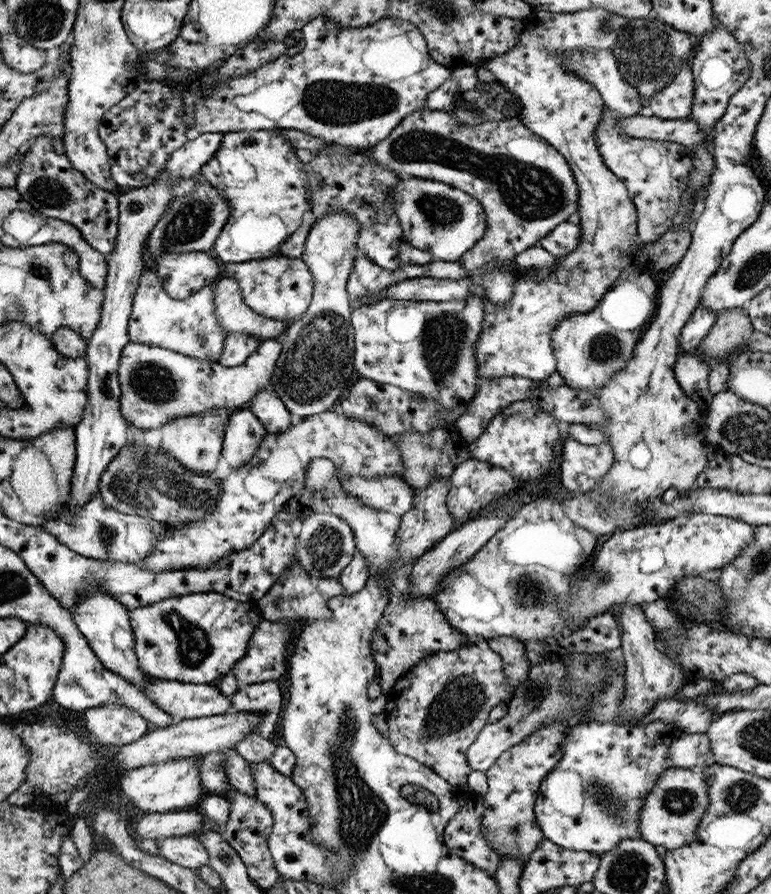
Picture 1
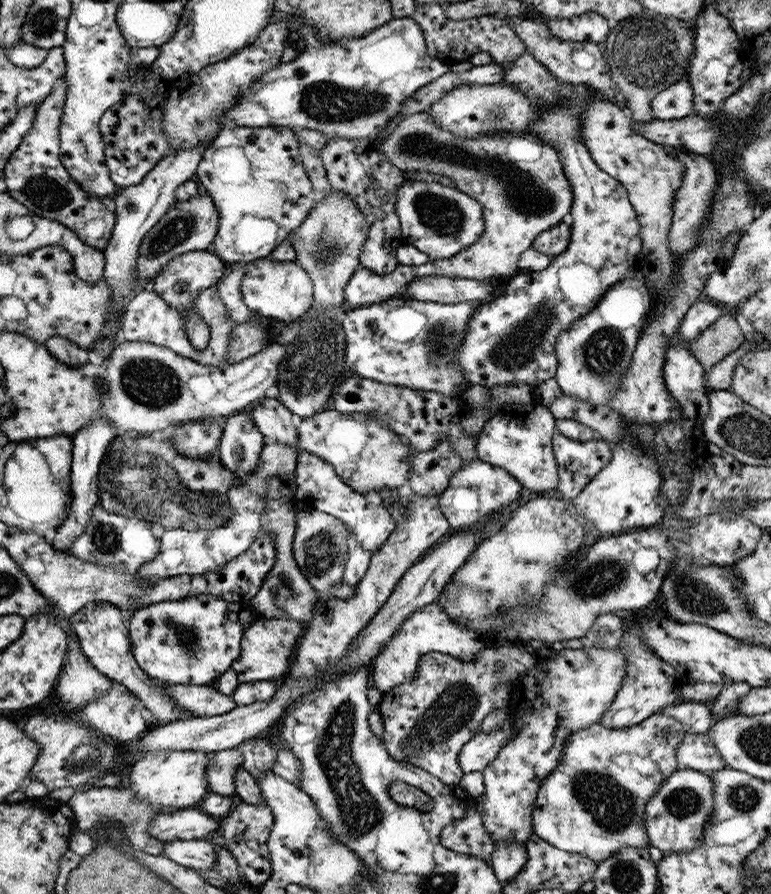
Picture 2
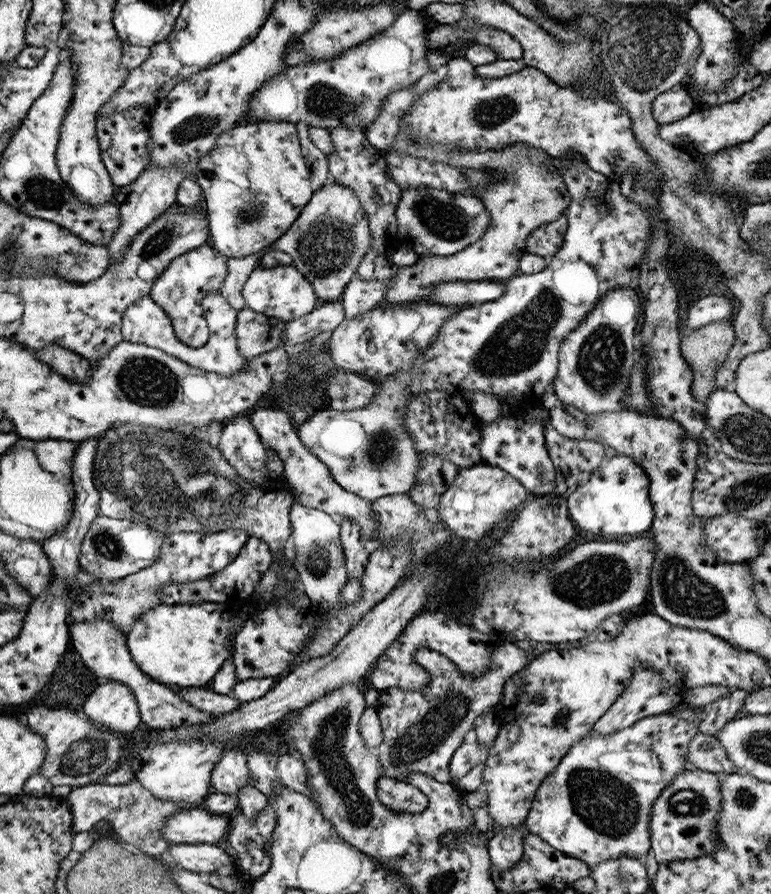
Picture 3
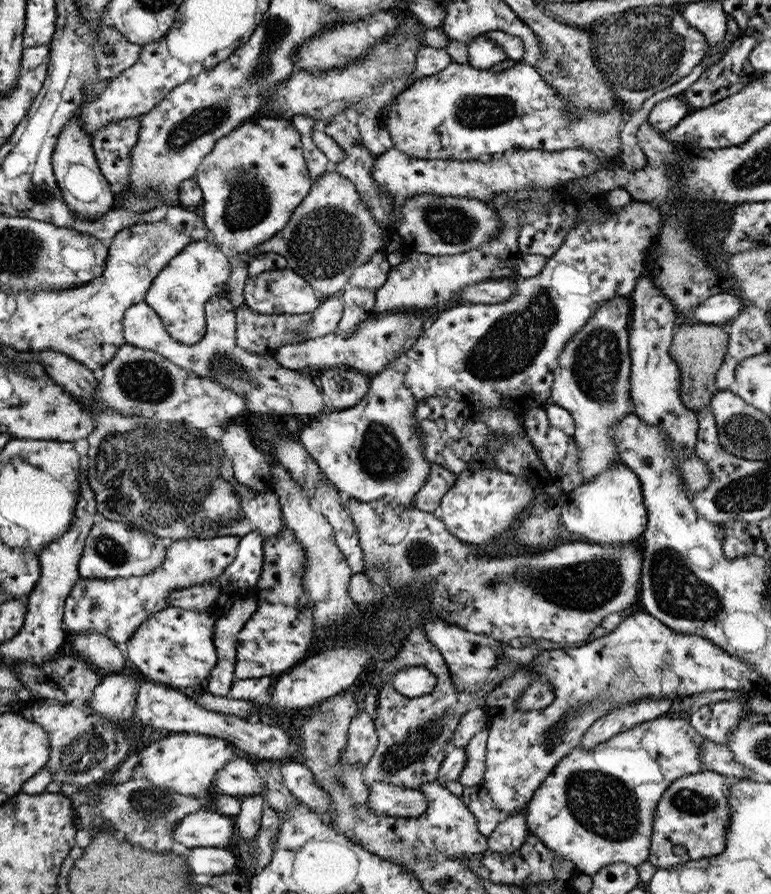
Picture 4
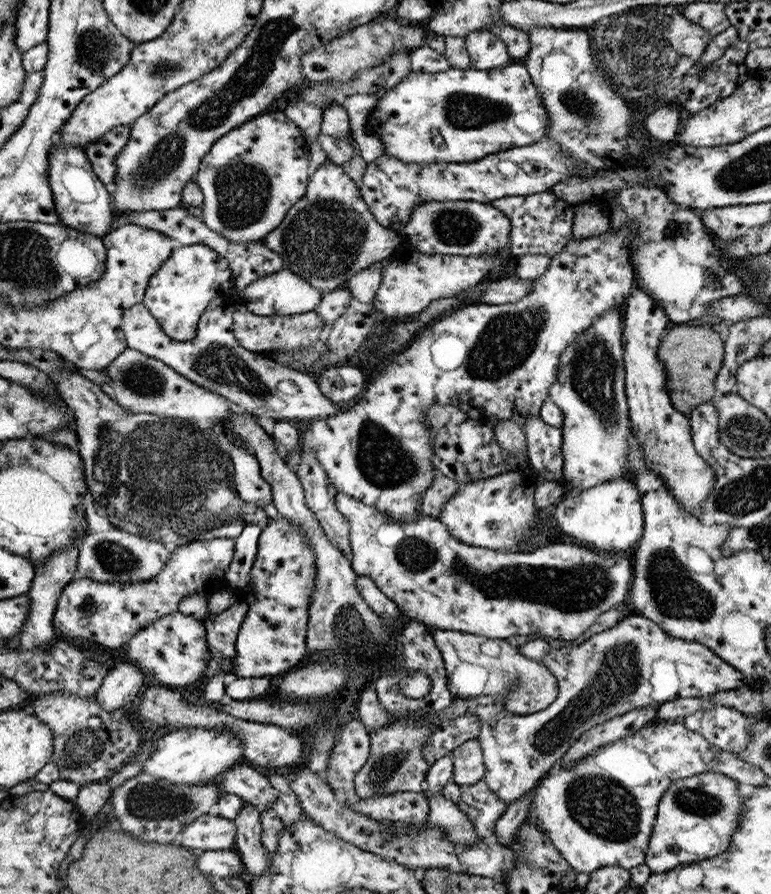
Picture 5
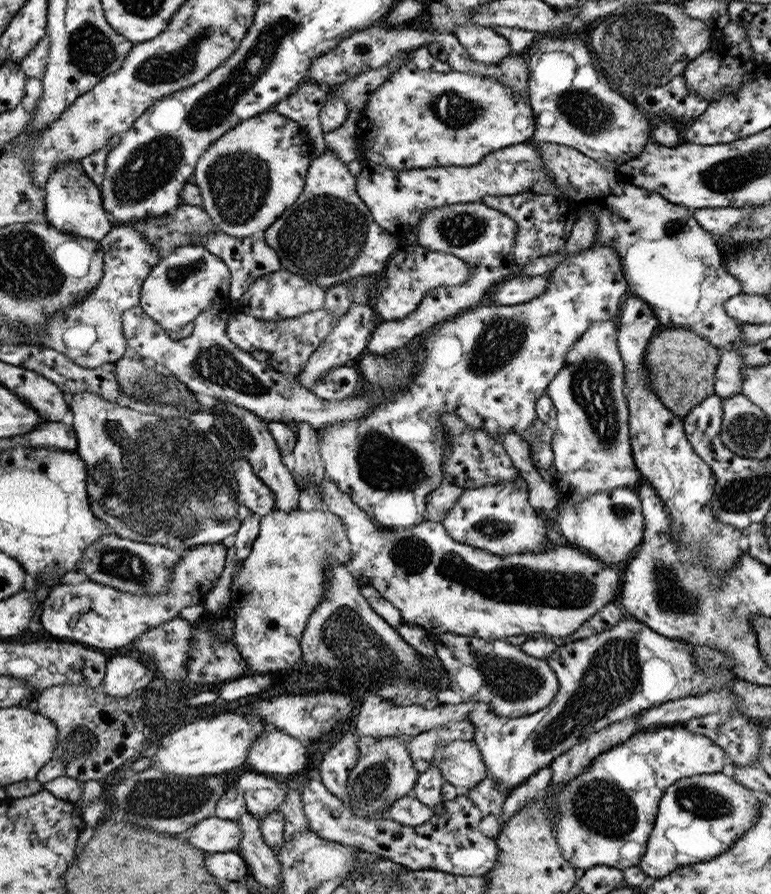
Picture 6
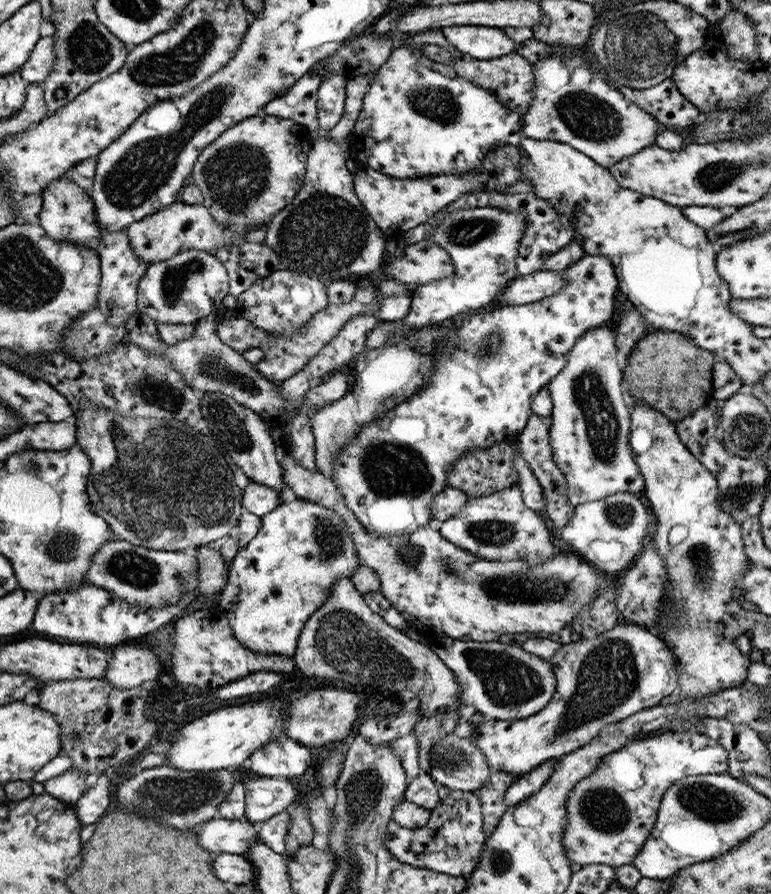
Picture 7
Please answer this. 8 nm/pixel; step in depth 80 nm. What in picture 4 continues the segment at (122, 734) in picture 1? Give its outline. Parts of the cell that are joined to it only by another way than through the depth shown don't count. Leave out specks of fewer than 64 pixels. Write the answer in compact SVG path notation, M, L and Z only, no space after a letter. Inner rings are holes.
M114 673L106 675L101 679L101 683L94 689L93 697L86 704L96 711L98 716L110 719L112 724L131 724L130 720L135 715L135 706L137 703L137 680L130 673Z

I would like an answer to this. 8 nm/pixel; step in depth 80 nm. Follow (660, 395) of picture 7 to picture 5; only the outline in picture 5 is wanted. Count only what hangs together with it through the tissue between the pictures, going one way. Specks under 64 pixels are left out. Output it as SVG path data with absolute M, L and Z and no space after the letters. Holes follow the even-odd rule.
M672 325L666 331L658 353L668 371L668 388L676 410L690 415L692 409L718 395L715 381L721 370L724 347L718 331L709 326Z

